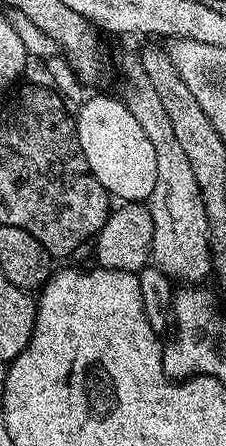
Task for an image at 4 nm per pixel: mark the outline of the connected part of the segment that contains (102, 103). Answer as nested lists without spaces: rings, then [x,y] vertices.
[[[90,96],[79,106],[76,120],[76,136],[79,144],[82,145],[83,156],[90,165],[91,173],[98,178],[98,181],[113,198],[120,198],[121,202],[145,202],[150,199],[153,193],[155,178],[155,166],[157,165],[157,154],[154,147],[147,140],[141,123],[136,121],[134,115],[126,109],[123,100],[119,98]]]

